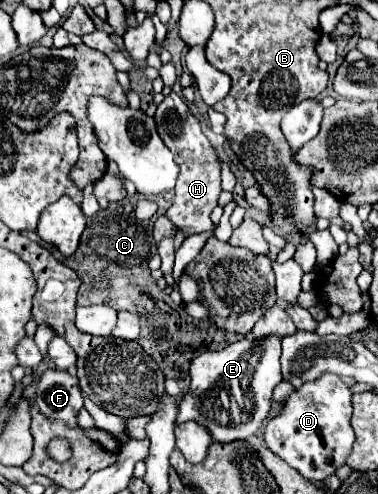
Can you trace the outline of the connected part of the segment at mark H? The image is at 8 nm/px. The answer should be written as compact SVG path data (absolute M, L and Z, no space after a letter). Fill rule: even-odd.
M174 91L168 97L164 97L164 101L158 105L154 119L156 119L156 127L158 127L158 133L164 141L164 145L172 151L174 161L180 167L180 173L176 179L174 203L168 209L166 217L178 229L182 229L182 233L186 237L194 235L194 233L210 231L214 227L214 223L210 221L210 213L218 205L218 197L222 193L220 159L218 159L216 151L212 149L208 137L202 133L198 119L188 111L188 105L184 103L184 99L180 95L176 95Z

